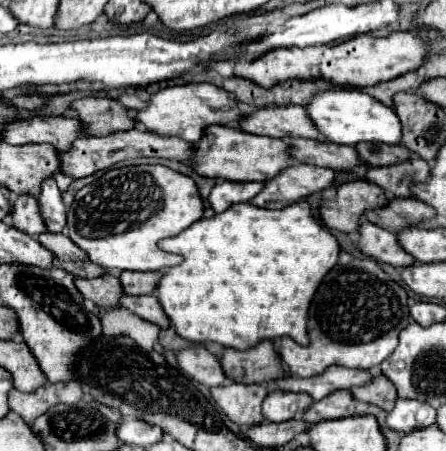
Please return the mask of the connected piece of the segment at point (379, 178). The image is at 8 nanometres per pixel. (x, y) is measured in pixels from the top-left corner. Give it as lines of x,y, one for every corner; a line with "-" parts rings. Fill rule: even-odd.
412,157
406,163
390,165
390,167
370,167
366,179
376,183
390,197
408,197
410,185
418,181
426,181
430,175
430,167
424,159

